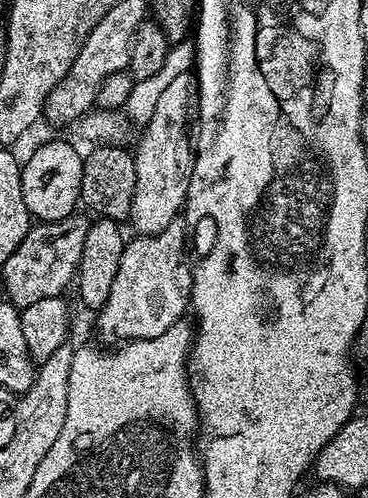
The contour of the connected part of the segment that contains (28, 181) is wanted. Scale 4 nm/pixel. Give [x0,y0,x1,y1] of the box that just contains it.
[21,140,83,221]

